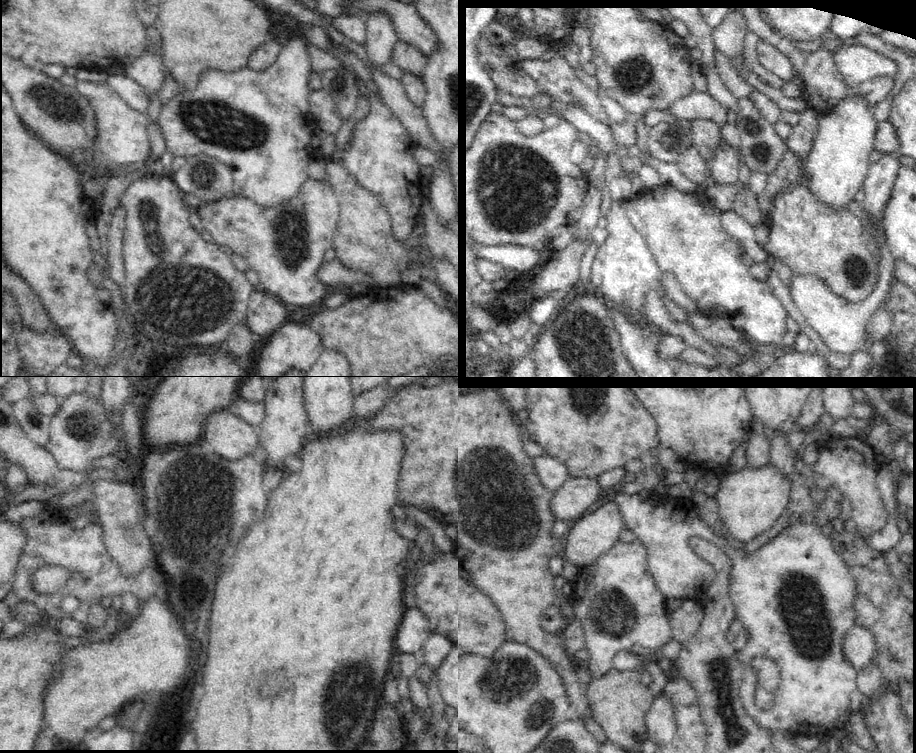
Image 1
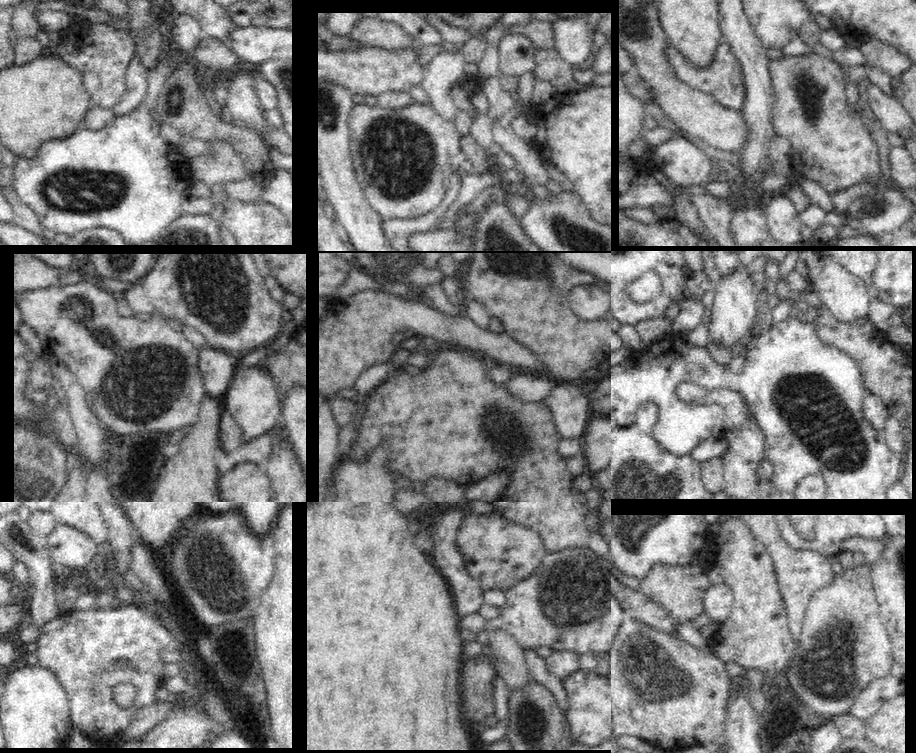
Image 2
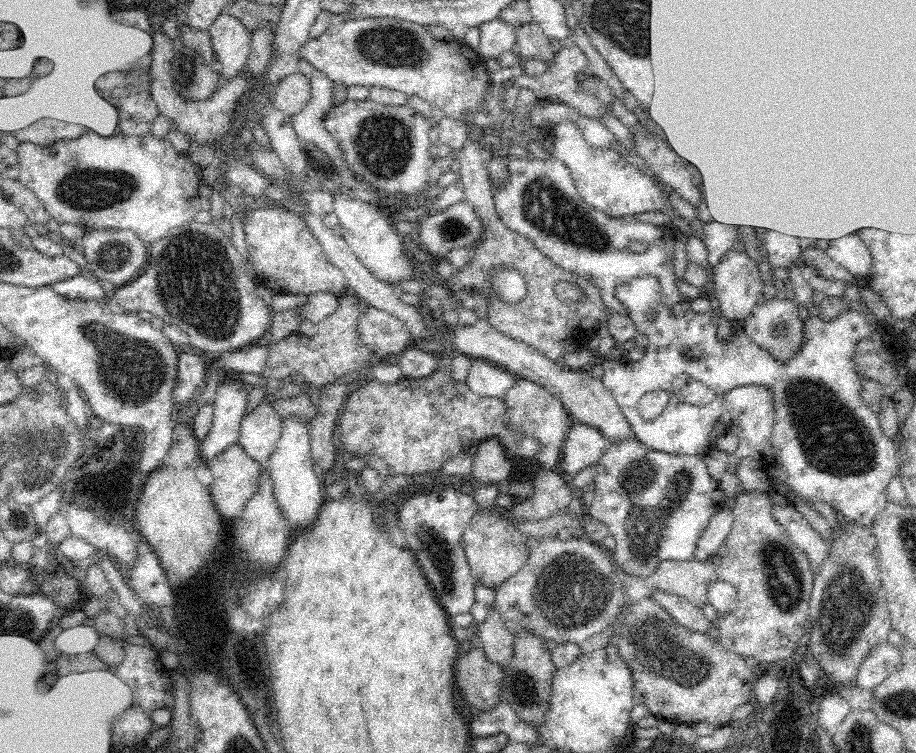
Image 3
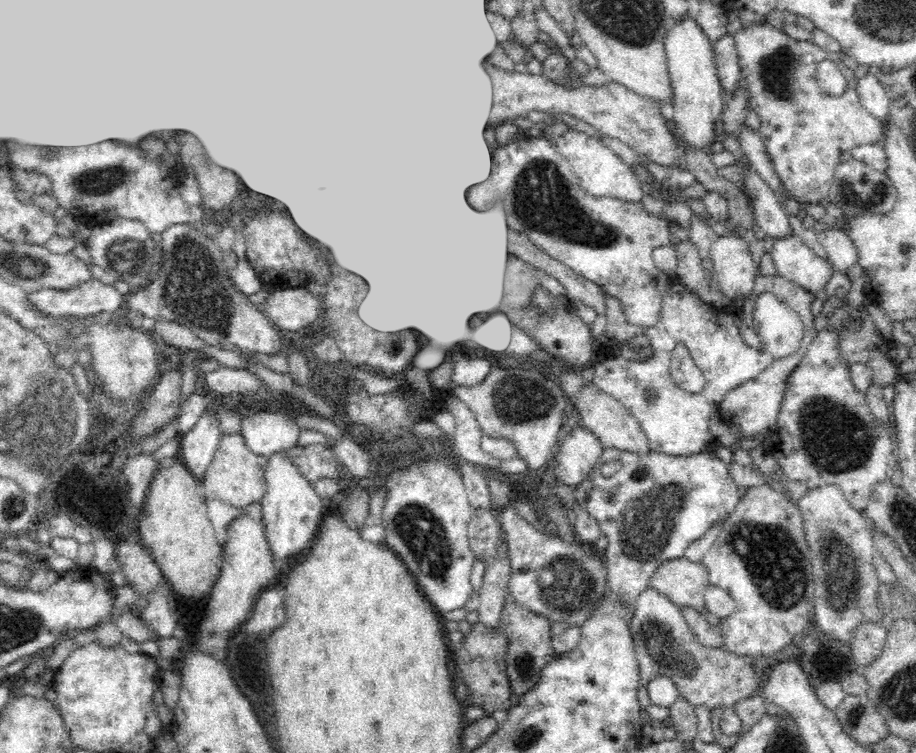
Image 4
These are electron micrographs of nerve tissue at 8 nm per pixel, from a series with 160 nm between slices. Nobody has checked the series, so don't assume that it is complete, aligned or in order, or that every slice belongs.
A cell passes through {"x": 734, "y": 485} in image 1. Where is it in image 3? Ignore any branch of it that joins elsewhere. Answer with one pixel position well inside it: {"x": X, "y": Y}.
{"x": 738, "y": 285}

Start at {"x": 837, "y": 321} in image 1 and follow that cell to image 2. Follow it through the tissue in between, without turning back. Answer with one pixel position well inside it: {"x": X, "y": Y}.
{"x": 634, "y": 26}

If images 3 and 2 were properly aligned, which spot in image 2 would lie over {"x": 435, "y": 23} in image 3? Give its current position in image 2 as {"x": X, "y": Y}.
{"x": 447, "y": 36}

